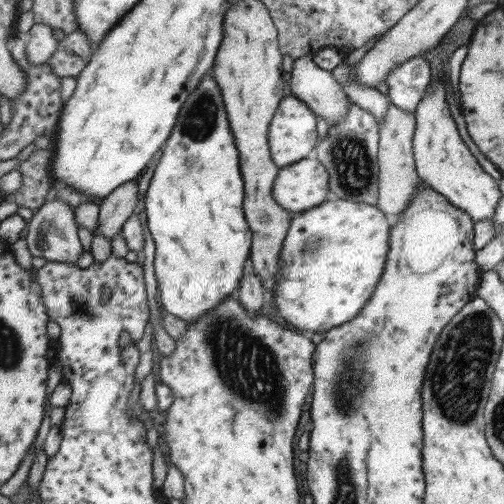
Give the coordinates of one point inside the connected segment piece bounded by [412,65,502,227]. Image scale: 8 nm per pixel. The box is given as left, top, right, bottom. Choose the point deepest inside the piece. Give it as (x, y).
(441, 160)

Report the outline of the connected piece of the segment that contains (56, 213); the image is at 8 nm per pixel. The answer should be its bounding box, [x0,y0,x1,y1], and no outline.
[27,200,84,264]

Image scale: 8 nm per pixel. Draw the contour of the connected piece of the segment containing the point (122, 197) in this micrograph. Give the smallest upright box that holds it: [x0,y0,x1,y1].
[95,178,139,240]

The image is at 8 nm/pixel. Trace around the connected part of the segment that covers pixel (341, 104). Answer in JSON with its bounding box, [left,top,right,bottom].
[287,57,350,126]

